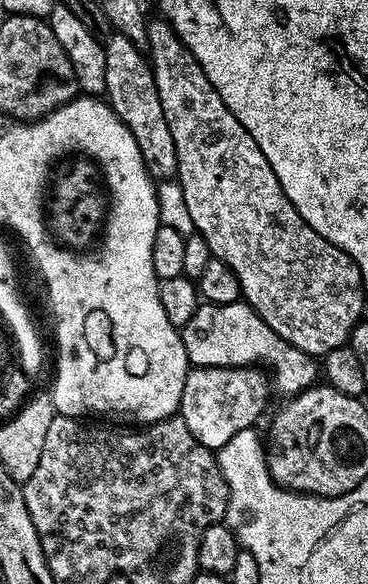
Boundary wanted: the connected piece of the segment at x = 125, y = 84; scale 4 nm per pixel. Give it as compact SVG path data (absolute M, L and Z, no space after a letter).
M114 32L104 40L104 82L108 103L115 114L132 130L136 146L140 146L140 158L155 182L177 177L176 142L172 142L172 130L168 130L168 118L164 118L164 106L160 106L160 94L156 91L156 78L147 53L132 43L124 34Z

